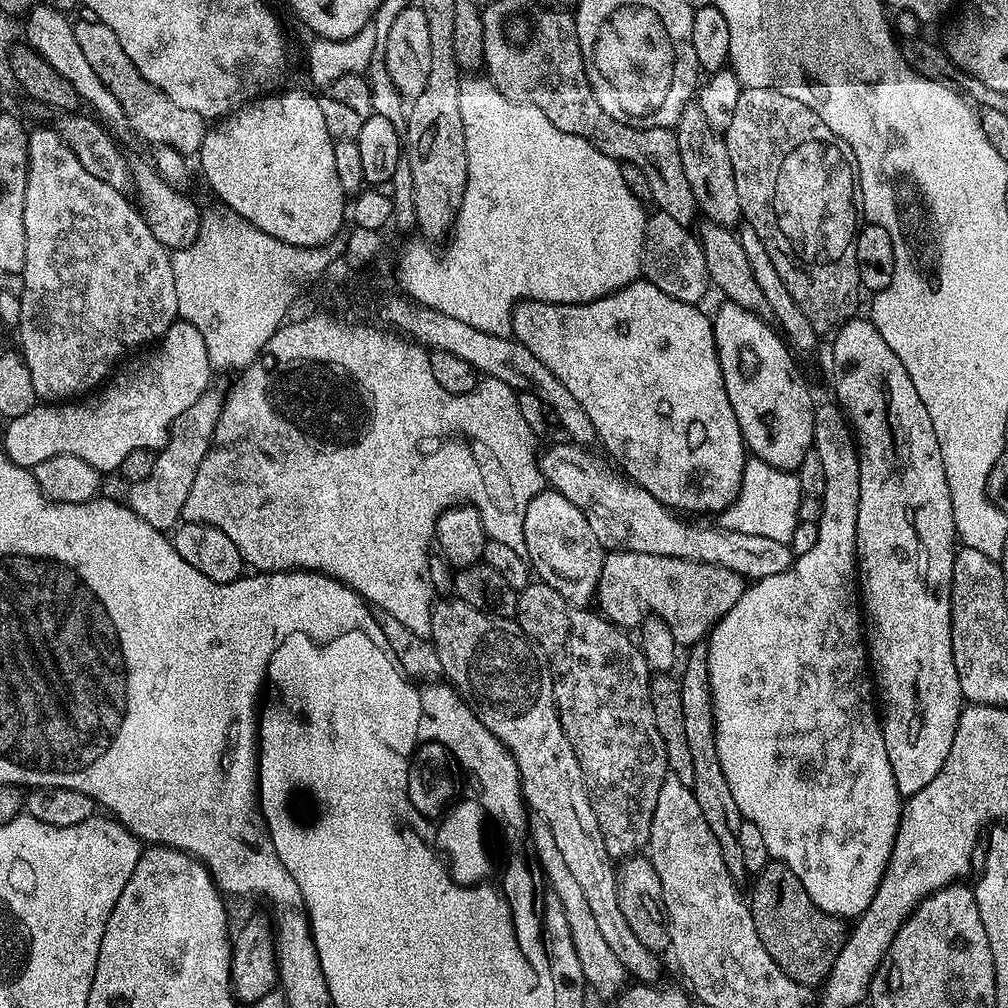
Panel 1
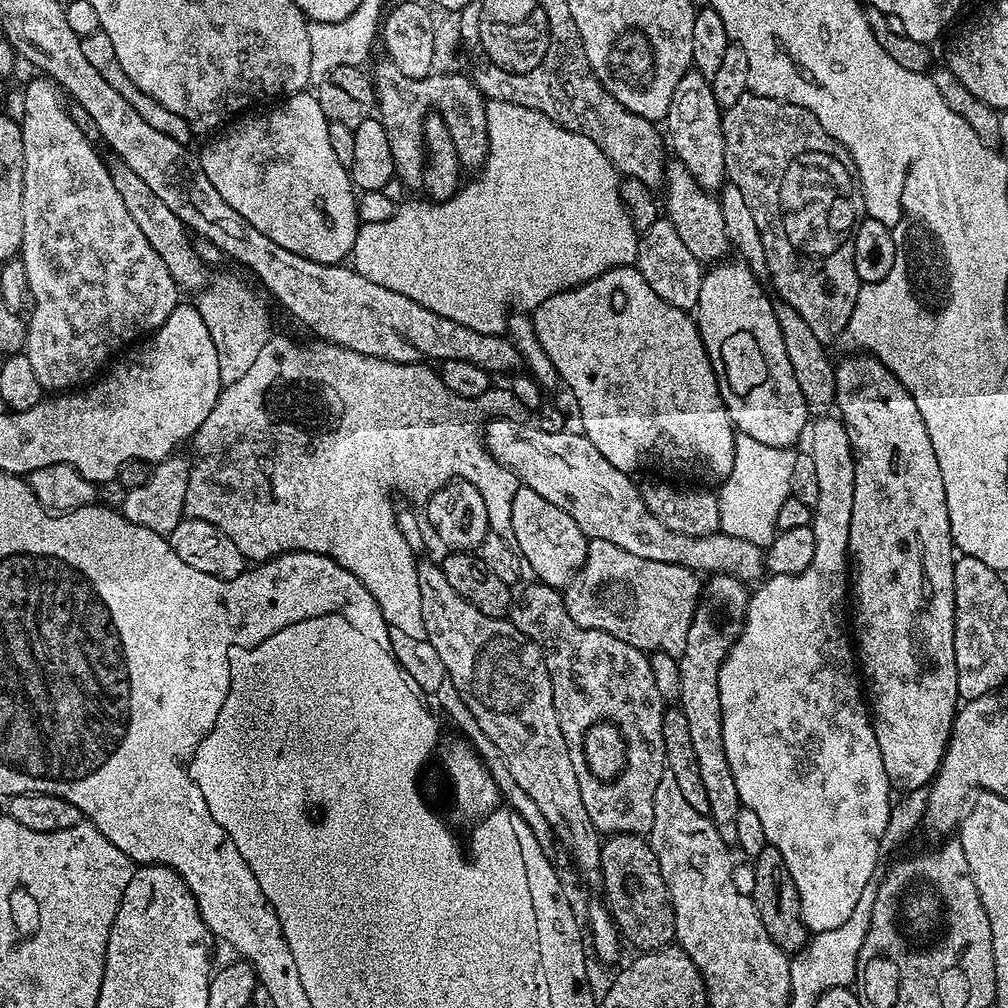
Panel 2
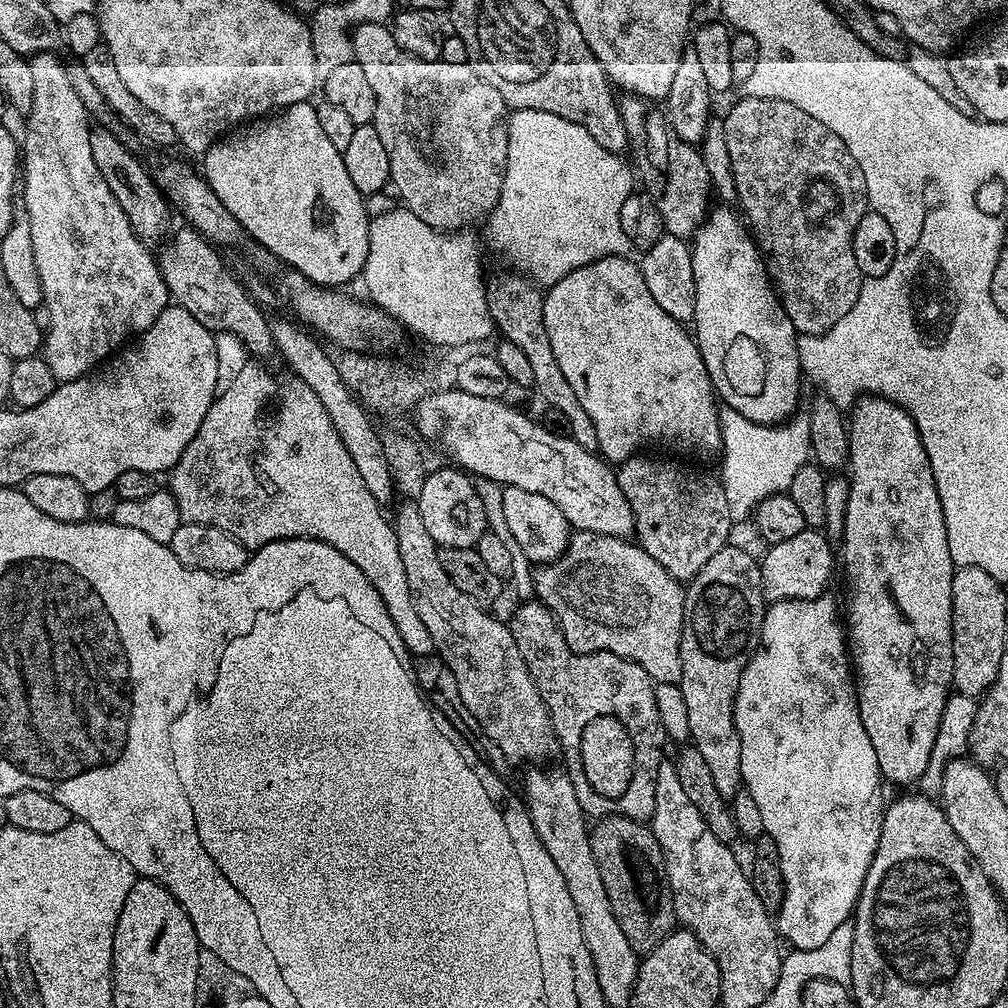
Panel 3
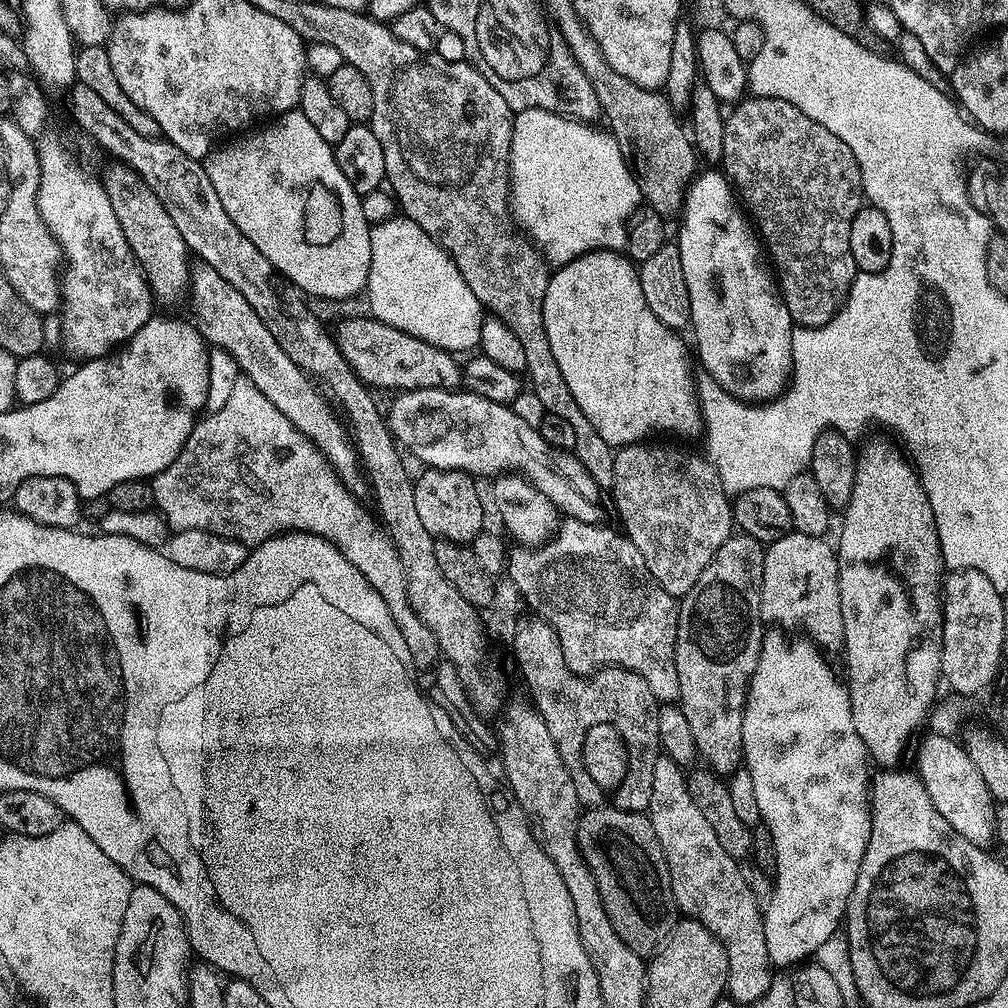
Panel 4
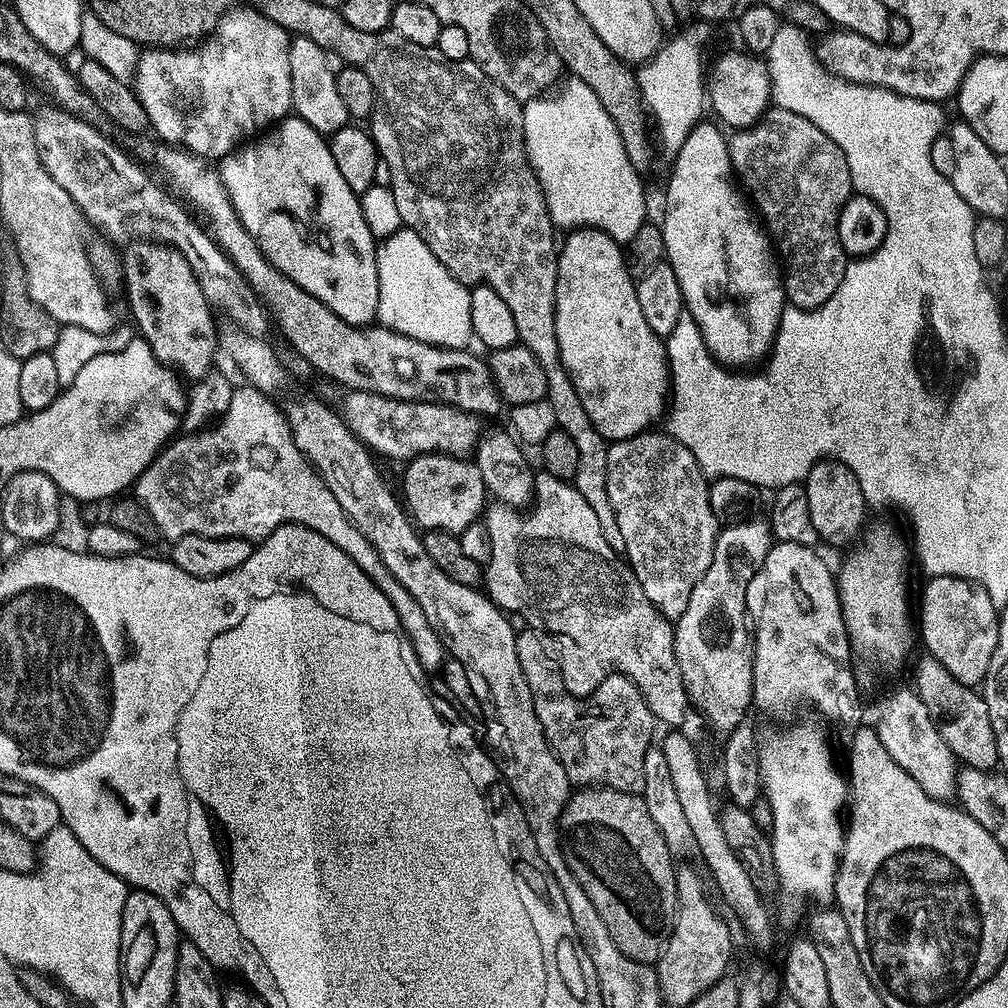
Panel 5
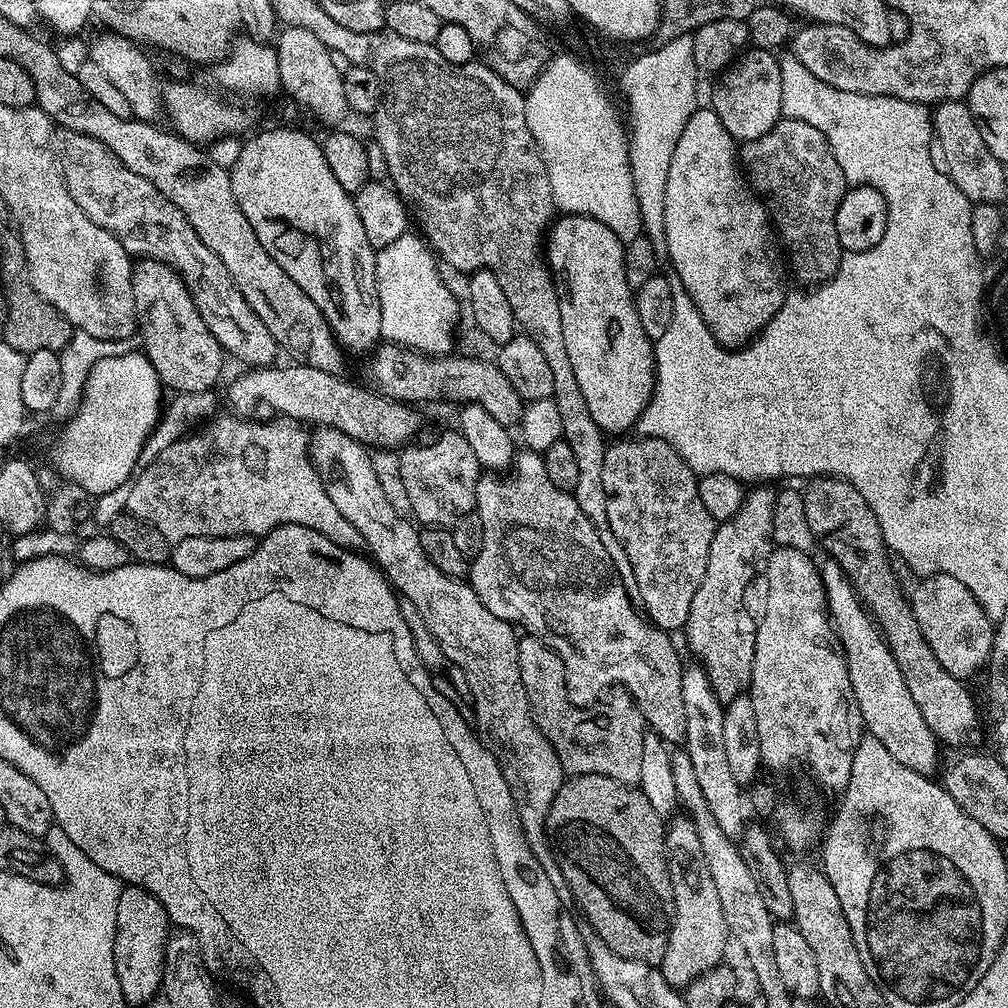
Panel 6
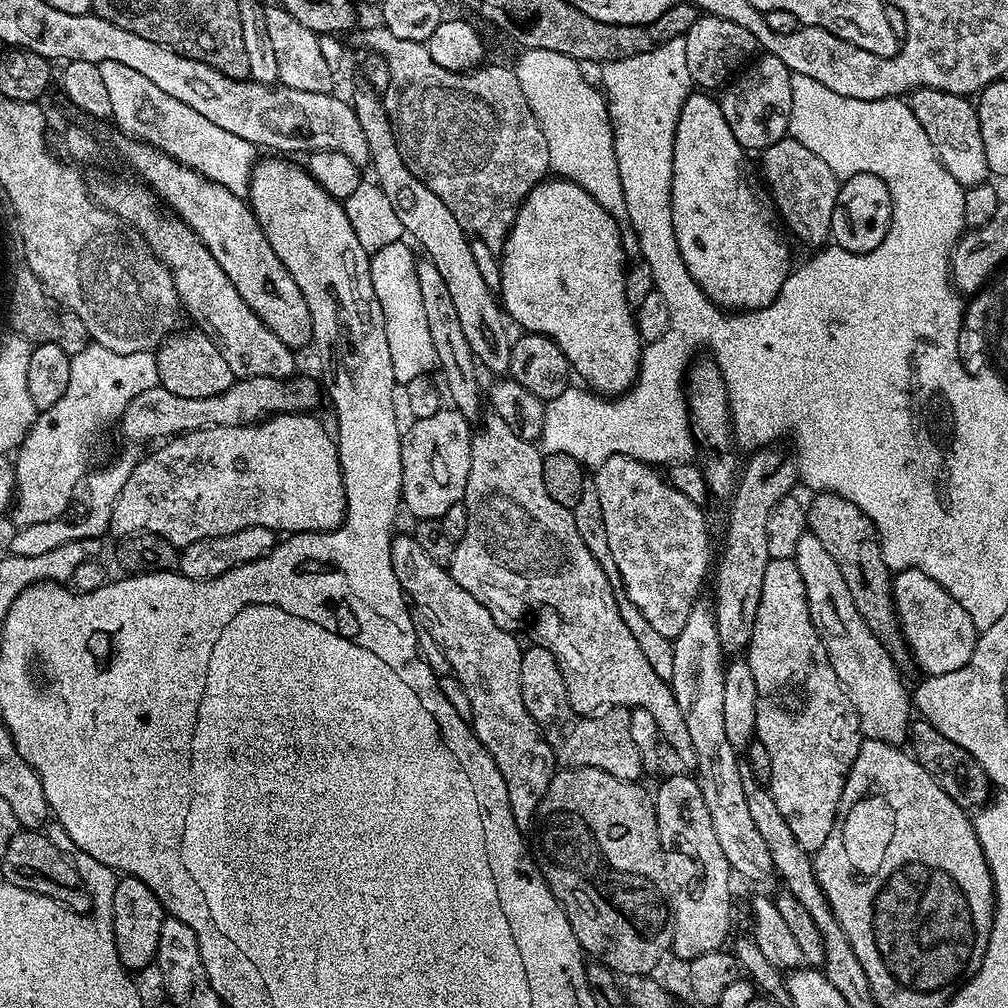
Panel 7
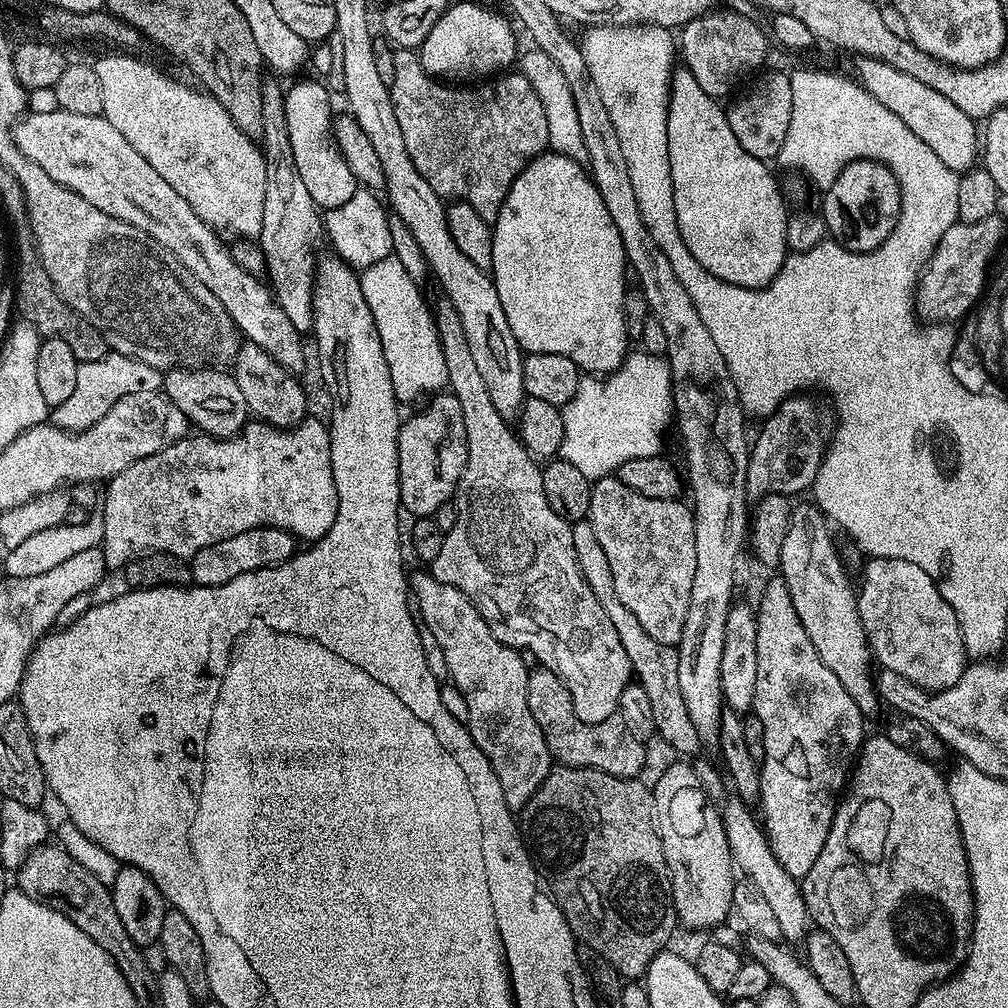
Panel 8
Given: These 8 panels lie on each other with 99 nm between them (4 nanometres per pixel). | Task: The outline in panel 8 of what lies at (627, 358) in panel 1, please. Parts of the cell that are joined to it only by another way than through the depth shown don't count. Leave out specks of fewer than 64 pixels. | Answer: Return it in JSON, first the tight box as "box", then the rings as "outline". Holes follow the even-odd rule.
{"box":[490,150,630,374],"outline":[[[551,150],[535,156],[518,174],[518,178],[514,178],[492,230],[490,275],[496,283],[498,299],[502,301],[502,310],[506,310],[506,322],[510,322],[510,330],[514,330],[514,338],[520,343],[521,349],[528,352],[560,352],[566,358],[570,358],[570,362],[578,365],[581,373],[584,374],[607,374],[616,371],[630,351],[627,324],[623,318],[623,300],[626,291],[625,265],[622,234],[618,234],[618,226],[614,226],[614,218],[610,218],[610,210],[606,210],[606,202],[602,194],[598,194],[598,186],[592,181],[587,167],[579,160],[571,160],[569,156],[563,156],[560,152]]]}

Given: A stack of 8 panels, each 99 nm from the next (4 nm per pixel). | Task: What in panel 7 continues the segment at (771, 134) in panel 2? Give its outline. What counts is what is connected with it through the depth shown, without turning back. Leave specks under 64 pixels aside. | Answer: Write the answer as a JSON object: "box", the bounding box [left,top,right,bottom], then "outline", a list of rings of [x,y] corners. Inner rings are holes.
{"box":[762,138,841,245],"outline":[[[791,138],[774,142],[763,149],[762,156],[762,180],[771,195],[783,227],[787,231],[789,228],[804,244],[827,245],[832,235],[832,215],[838,202],[841,177],[836,176],[834,170],[830,170],[830,166],[826,166],[822,158],[818,158],[818,154],[806,150],[802,142]]]}

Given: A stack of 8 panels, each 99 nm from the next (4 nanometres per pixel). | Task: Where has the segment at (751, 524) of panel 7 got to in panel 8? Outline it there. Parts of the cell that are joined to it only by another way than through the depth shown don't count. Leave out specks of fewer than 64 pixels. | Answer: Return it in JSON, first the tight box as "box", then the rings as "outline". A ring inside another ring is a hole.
{"box":[746,394,838,498],"outline":[[[812,394],[787,396],[772,415],[763,421],[760,433],[751,441],[749,468],[746,470],[746,490],[749,497],[778,494],[789,498],[795,492],[807,493],[818,474],[820,464],[838,423],[831,403],[823,404]]]}

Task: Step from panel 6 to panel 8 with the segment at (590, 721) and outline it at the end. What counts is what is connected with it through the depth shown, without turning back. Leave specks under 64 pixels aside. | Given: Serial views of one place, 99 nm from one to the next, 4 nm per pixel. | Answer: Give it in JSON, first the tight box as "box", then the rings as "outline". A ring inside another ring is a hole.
{"box":[526,666,644,778],"outline":[[[536,666],[528,673],[526,682],[526,702],[530,702],[530,714],[546,738],[553,761],[565,768],[593,768],[606,774],[636,778],[644,768],[644,744],[639,736],[626,730],[619,714],[613,714],[597,724],[587,724],[576,717],[572,708],[572,695],[551,668]]]}

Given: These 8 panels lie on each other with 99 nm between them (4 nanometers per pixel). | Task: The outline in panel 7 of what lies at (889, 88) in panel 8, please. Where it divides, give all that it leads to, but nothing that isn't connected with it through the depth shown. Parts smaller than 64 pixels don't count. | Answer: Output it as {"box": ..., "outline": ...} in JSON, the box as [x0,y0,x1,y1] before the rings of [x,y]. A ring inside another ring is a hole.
{"box":[910,88,990,188],"outline":[[[919,88],[911,93],[910,103],[914,118],[922,122],[926,138],[936,148],[938,158],[946,170],[962,187],[973,188],[985,183],[990,173],[986,162],[986,146],[982,146],[982,134],[978,126],[975,103],[968,96],[956,96],[942,90]]]}

